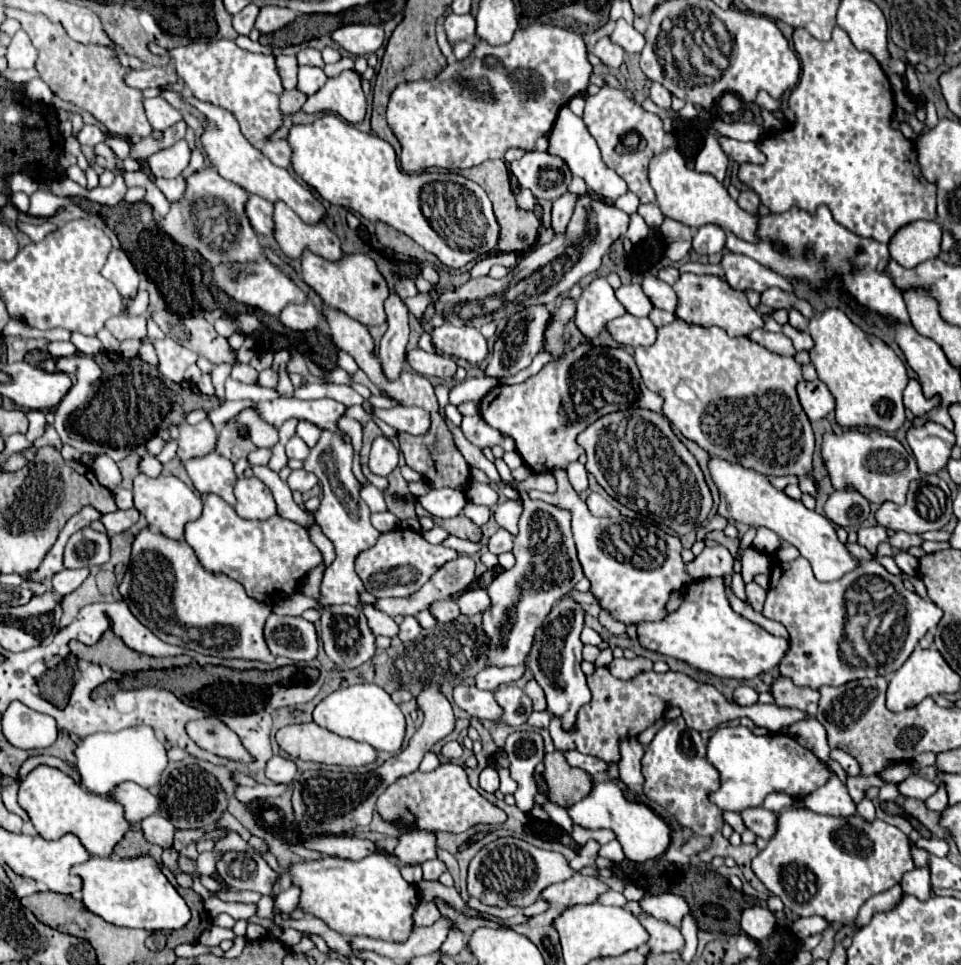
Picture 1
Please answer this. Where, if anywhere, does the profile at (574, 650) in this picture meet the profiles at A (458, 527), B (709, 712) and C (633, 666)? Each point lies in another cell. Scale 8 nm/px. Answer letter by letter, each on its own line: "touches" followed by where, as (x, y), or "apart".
A: apart
B: touches (578, 710)
C: apart

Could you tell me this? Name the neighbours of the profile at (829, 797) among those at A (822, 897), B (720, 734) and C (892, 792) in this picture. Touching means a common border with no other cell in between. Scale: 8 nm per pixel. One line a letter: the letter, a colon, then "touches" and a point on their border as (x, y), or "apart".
A: touches (827, 814)
B: touches (818, 786)
C: apart

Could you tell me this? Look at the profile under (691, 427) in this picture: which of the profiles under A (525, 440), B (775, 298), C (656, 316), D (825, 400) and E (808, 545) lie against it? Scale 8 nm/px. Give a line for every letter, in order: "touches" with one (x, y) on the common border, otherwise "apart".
A: touches (645, 384)
B: apart
C: touches (667, 324)
D: touches (800, 402)
E: touches (741, 464)

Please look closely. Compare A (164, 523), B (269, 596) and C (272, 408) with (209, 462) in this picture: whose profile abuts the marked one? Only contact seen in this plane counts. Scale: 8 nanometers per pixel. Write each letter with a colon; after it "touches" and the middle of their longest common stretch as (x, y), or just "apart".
A: touches (197, 492)
B: touches (220, 497)
C: apart

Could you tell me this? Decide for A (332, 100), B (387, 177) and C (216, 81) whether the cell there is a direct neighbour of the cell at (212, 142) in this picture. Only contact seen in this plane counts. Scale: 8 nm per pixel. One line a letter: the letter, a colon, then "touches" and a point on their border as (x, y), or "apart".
A: apart
B: touches (305, 184)
C: touches (229, 112)

